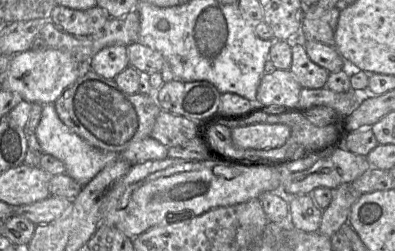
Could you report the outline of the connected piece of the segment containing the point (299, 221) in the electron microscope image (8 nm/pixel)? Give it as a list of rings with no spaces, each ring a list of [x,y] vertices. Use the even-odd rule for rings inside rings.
[[[312,195],[288,197],[288,205],[291,226],[305,232],[319,230],[323,210],[316,205]]]

